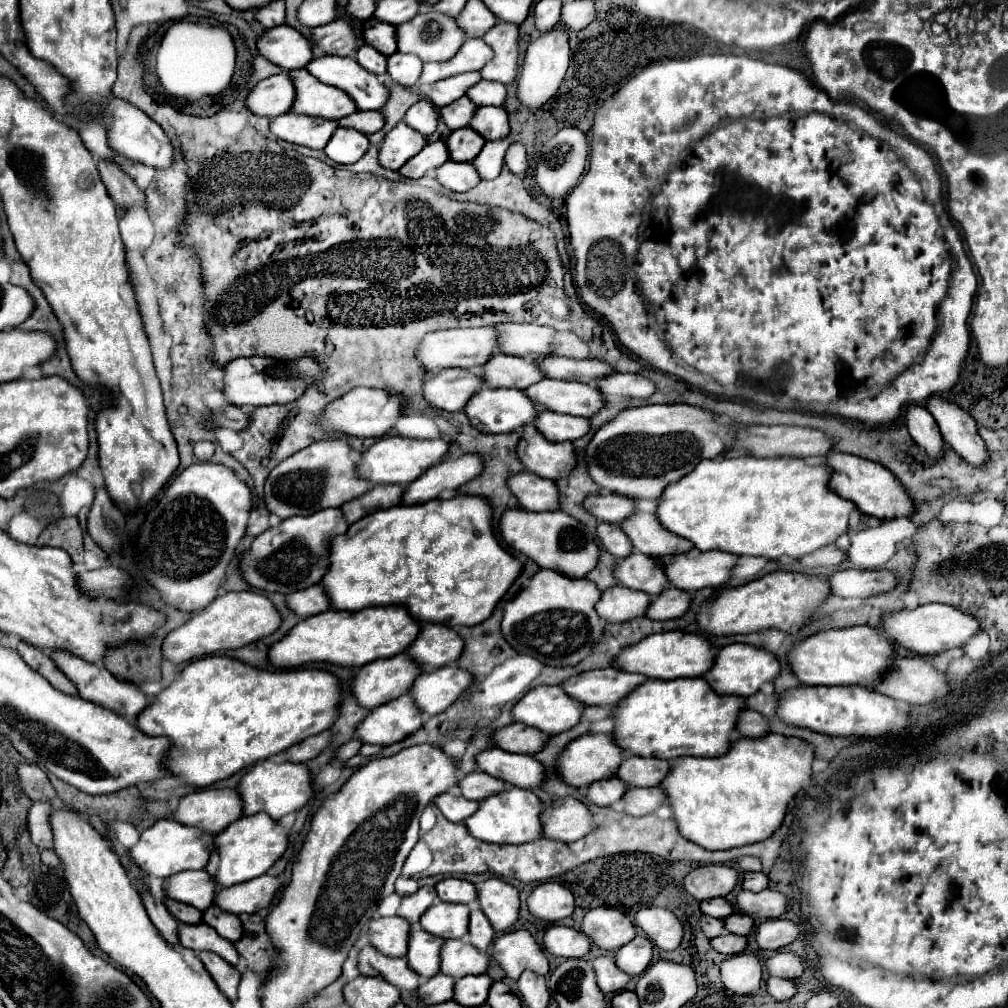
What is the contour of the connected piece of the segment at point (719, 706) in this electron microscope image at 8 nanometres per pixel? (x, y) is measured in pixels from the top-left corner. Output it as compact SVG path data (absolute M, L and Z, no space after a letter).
M702 677L672 681L654 679L638 685L618 703L612 737L622 751L638 757L658 757L666 761L682 755L716 757L730 749L732 733L742 709L742 697L720 697Z

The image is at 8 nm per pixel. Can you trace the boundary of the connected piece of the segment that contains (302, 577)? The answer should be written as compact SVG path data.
M340 509L316 511L308 517L288 517L278 527L260 533L240 557L242 579L262 591L292 593L320 583L330 565L330 539L344 533L348 523Z

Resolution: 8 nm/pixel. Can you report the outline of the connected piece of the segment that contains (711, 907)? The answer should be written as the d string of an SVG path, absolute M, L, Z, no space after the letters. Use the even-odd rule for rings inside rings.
M722 897L702 901L702 903L700 903L700 911L702 911L704 915L716 917L716 919L724 919L724 917L728 917L728 915L734 913L732 905L730 905L726 899L722 899Z

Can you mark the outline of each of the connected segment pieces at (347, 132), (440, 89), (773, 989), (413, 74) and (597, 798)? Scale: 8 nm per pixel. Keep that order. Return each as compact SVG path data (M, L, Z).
M342 127L334 131L332 139L324 147L324 153L340 165L356 163L366 151L368 151L368 137L364 137L356 129L342 129Z
M462 73L462 75L456 75L456 77L448 77L448 79L442 79L438 81L432 91L430 91L430 101L436 105L436 107L444 107L456 99L460 99L462 95L466 95L468 87L472 87L474 83L480 81L480 75L478 73Z
M770 977L766 981L766 989L776 1001L786 1001L786 999L792 999L796 995L796 985L792 981L780 979L780 977Z
M396 51L394 55L388 57L388 75L404 85L404 87L412 87L418 83L422 73L422 61L416 55L404 55L400 51Z
M616 777L602 779L602 781L588 785L586 799L598 807L610 807L610 805L616 805L618 799L624 797L626 789L628 789L628 785Z

